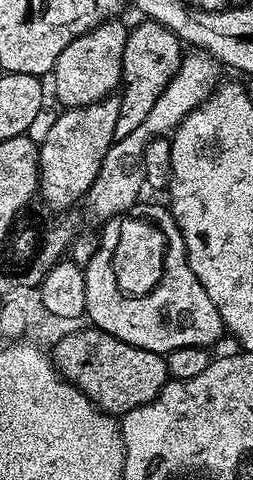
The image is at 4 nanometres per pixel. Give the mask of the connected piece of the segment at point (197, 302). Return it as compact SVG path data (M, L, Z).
M140 202L134 208L123 213L122 216L115 216L111 220L106 221L102 225L99 232L99 246L97 254L93 256L91 261L85 265L85 306L87 307L85 316L94 327L99 328L102 332L113 334L117 338L121 338L121 342L129 342L133 346L141 346L145 350L153 350L160 354L166 354L177 350L181 346L197 346L198 348L207 348L218 342L222 336L225 336L223 327L223 319L217 310L217 306L213 306L213 302L209 299L209 294L205 294L205 286L201 286L201 282L197 282L197 274L193 274L193 270L189 266L189 258L187 257L187 247L183 241L181 230L177 226L175 217L171 215L170 207L159 204L146 204Z

